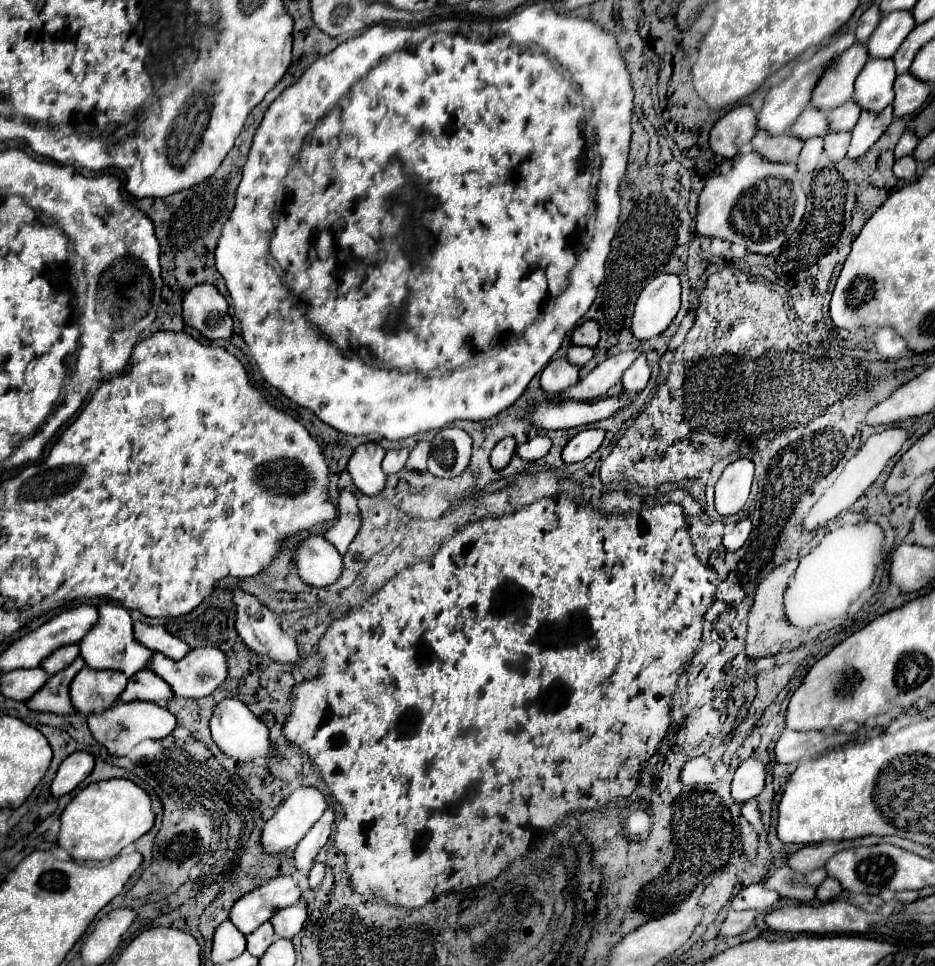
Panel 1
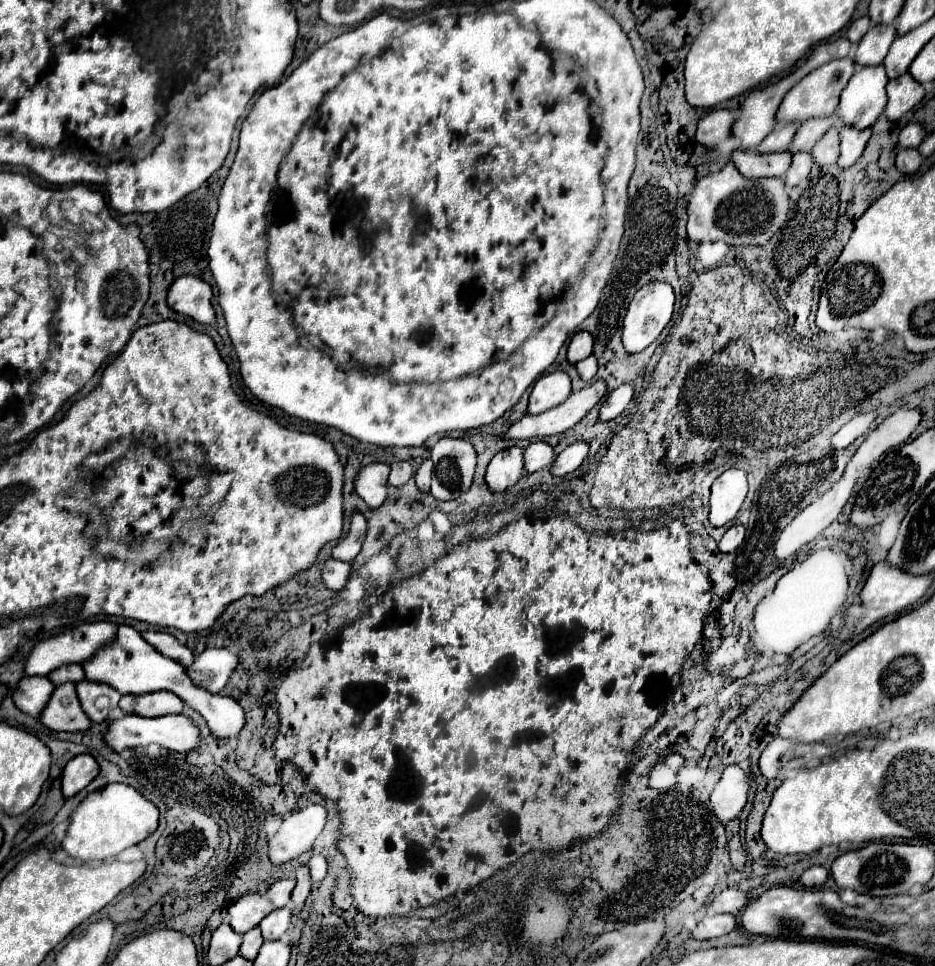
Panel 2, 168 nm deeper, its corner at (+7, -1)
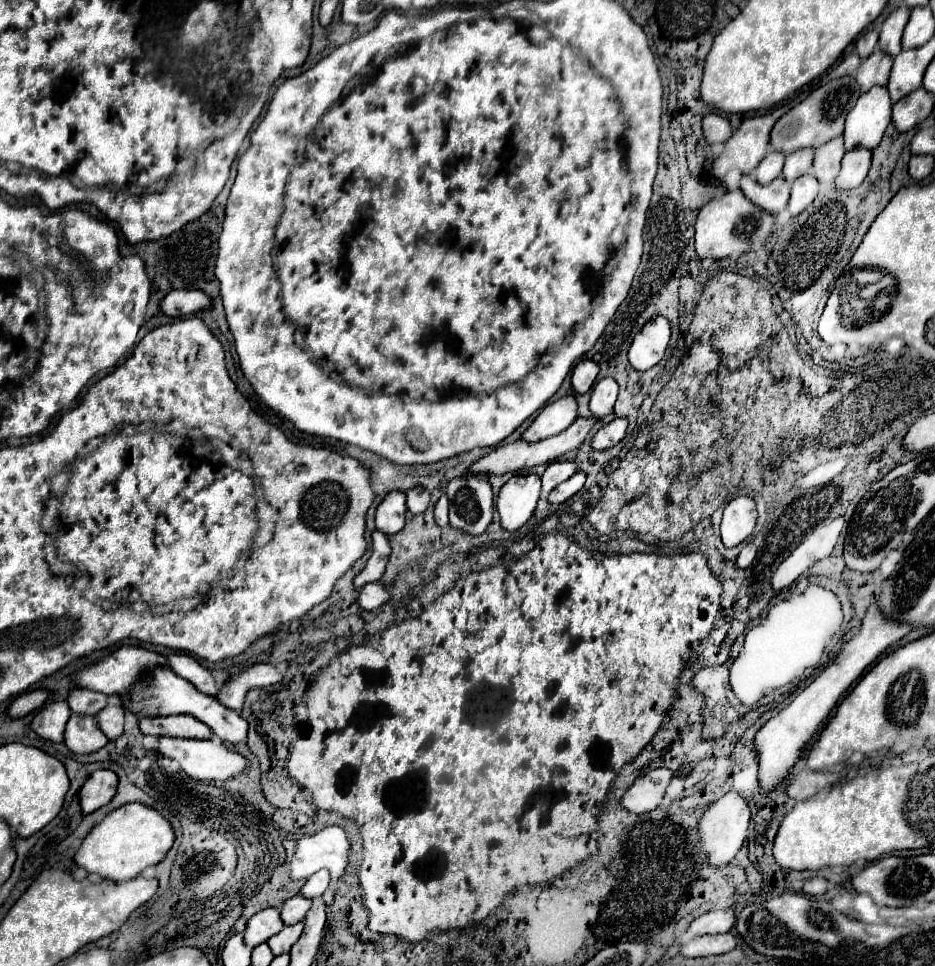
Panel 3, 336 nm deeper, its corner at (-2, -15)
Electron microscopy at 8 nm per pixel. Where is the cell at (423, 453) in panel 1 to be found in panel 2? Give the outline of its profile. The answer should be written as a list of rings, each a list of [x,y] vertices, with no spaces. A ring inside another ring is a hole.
[[[425,461],[417,471],[415,471],[415,483],[423,493],[429,493],[431,487],[431,471],[433,471],[433,463]]]

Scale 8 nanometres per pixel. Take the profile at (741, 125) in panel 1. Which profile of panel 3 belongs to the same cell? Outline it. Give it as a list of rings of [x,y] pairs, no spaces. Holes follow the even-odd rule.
[[[714,113],[704,117],[702,129],[704,129],[704,137],[708,143],[726,143],[728,137],[732,135],[730,121],[720,115],[714,115]]]

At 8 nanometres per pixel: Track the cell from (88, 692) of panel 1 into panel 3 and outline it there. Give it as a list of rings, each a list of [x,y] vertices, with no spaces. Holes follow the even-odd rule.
[[[106,705],[98,715],[96,715],[98,727],[104,731],[104,735],[114,741],[116,737],[122,735],[124,729],[124,707],[122,705]]]

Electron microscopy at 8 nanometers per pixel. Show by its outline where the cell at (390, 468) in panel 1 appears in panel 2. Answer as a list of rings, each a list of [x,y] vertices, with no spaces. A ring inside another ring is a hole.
[[[395,461],[391,465],[391,475],[389,475],[389,485],[393,487],[401,487],[405,485],[409,479],[413,477],[413,467],[405,461]]]

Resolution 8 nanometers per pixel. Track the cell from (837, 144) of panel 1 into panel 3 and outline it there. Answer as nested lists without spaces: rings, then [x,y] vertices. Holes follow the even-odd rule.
[[[836,137],[816,149],[812,173],[822,185],[832,185],[836,175],[840,173],[840,161],[844,157],[844,141],[842,137]]]

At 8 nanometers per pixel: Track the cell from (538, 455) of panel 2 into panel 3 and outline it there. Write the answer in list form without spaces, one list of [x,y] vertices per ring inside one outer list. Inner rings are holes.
[[[554,461],[542,473],[542,495],[546,497],[556,485],[566,481],[572,473],[576,473],[576,463],[572,461]]]

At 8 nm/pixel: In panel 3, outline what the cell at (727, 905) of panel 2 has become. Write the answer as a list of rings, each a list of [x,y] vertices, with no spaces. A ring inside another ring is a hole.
[[[724,909],[724,911],[712,911],[712,913],[704,913],[698,919],[692,921],[692,925],[688,927],[688,931],[692,935],[706,935],[706,933],[724,933],[730,931],[736,923],[734,917],[734,909]]]

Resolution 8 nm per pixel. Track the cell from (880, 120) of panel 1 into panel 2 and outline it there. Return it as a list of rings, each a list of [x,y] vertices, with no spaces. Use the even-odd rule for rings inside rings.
[[[841,127],[839,137],[841,137],[841,153],[839,153],[837,165],[841,169],[847,169],[847,167],[855,165],[855,161],[863,155],[865,145],[871,137],[871,129],[857,131],[855,127]]]

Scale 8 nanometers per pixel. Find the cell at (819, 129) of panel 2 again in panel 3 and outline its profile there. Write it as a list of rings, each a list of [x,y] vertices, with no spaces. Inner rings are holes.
[[[806,147],[806,149],[800,149],[800,151],[794,151],[794,153],[786,155],[786,165],[784,165],[784,171],[782,171],[784,179],[794,181],[800,175],[808,173],[808,169],[812,167],[812,159],[814,159],[814,149],[812,147]]]

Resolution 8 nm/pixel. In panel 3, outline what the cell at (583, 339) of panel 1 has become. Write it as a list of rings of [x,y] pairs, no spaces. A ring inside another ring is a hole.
[[[590,359],[580,361],[574,367],[574,373],[572,373],[572,387],[574,387],[574,391],[576,393],[586,393],[594,385],[596,375],[598,375],[598,365],[596,363],[592,363]]]

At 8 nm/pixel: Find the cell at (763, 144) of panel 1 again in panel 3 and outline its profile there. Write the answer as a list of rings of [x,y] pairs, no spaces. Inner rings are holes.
[[[742,175],[740,189],[748,199],[752,199],[752,203],[772,213],[784,211],[790,199],[790,183],[784,177],[776,177],[772,183],[762,185],[752,175]]]

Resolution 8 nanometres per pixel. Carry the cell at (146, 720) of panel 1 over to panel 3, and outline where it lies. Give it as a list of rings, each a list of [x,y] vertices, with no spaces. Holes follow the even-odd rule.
[[[158,737],[156,743],[156,753],[176,759],[180,767],[186,771],[186,775],[194,779],[204,779],[204,781],[214,781],[214,779],[230,779],[236,773],[240,773],[246,767],[246,759],[238,753],[228,751],[222,741],[214,739],[182,739],[182,737]]]

